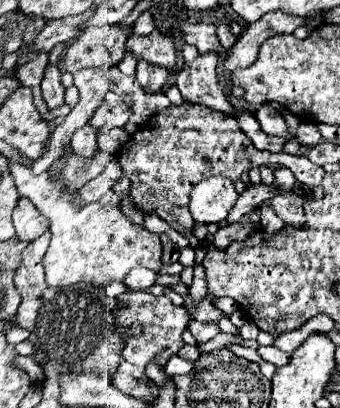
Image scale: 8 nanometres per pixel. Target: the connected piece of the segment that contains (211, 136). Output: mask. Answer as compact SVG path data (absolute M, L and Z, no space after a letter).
M182 103L178 107L170 105L162 113L156 113L148 121L148 125L140 127L130 137L118 161L130 181L130 195L136 207L158 215L176 231L194 227L194 219L188 211L192 187L212 175L222 175L236 183L242 173L248 173L252 167L282 165L288 167L296 175L296 179L308 187L320 185L324 177L324 169L316 167L308 157L258 151L248 141L248 137L244 137L234 117L212 111L210 107L188 103Z

